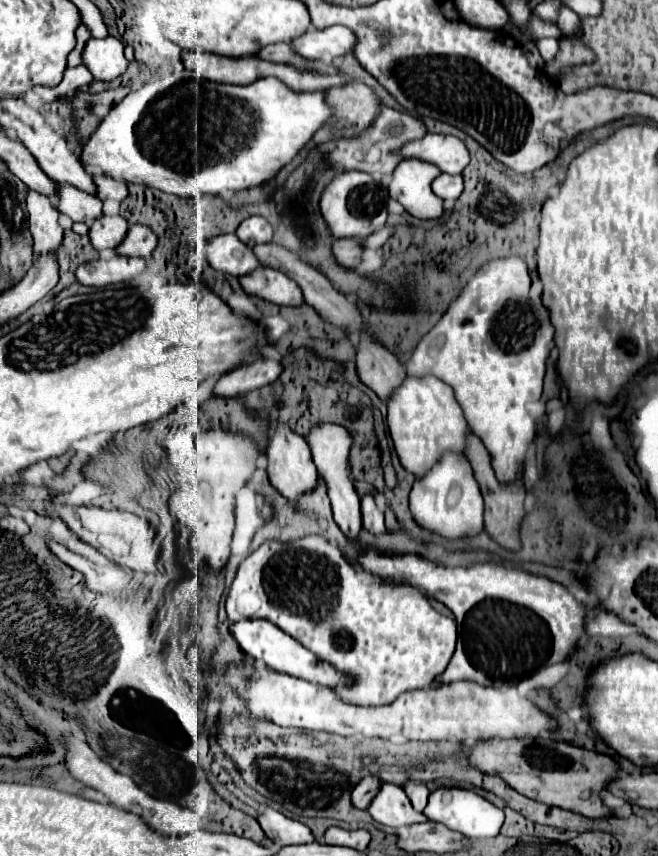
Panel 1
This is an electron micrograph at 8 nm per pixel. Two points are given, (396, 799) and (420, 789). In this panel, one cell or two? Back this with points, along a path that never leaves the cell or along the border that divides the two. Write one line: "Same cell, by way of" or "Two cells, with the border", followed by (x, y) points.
Two cells, with the border (403, 787), (406, 796), (408, 796), (410, 802), (412, 803), (412, 806), (418, 812), (423, 813)

